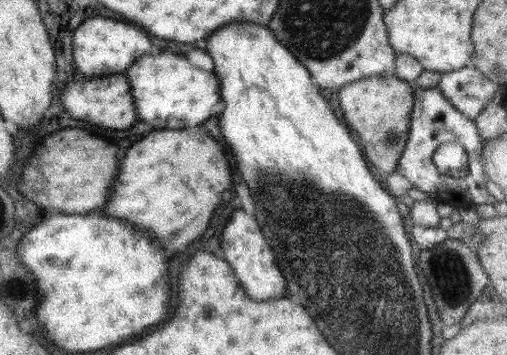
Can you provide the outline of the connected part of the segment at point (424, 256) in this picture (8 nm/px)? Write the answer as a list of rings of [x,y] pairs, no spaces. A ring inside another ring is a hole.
[[[447,238],[431,249],[421,250],[421,253],[417,255],[417,267],[419,267],[421,275],[425,277],[429,289],[431,289],[433,303],[437,307],[437,313],[441,315],[439,319],[445,325],[459,323],[461,317],[465,315],[467,307],[481,295],[483,287],[489,281],[485,277],[485,273],[481,271],[475,253],[471,251],[471,247],[463,243],[462,239],[455,240]]]

